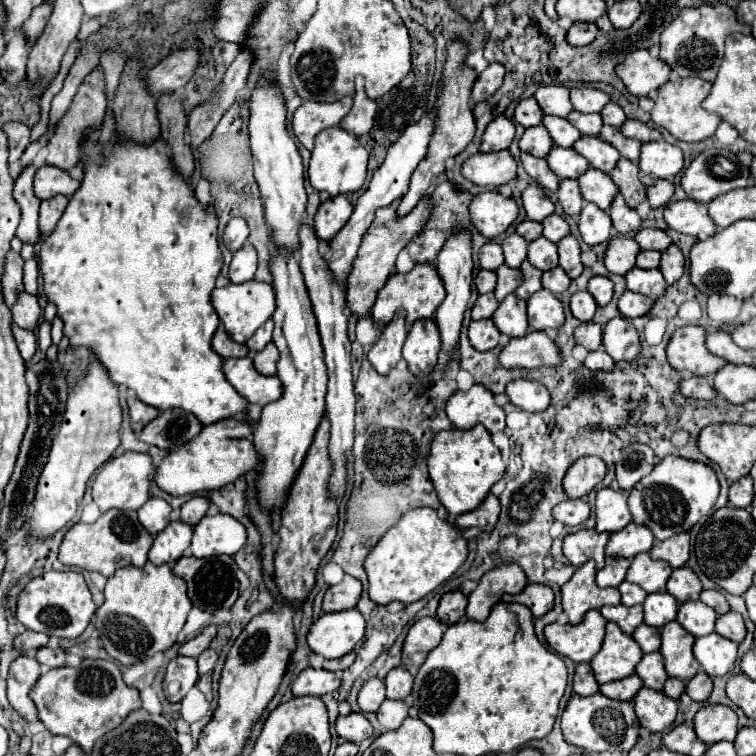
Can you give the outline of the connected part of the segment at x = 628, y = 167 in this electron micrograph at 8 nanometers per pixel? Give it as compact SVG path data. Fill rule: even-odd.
M621 158L617 162L617 168L611 172L613 182L617 182L625 202L629 208L637 208L647 198L647 188L639 180L639 166L627 158Z

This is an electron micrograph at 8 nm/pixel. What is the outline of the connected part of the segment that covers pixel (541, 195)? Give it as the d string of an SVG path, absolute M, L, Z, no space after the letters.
M537 184L527 186L523 190L521 200L523 200L523 208L525 208L529 220L541 222L541 220L545 220L547 216L551 216L555 212L553 202L547 198L547 194L543 192L543 188L537 186Z

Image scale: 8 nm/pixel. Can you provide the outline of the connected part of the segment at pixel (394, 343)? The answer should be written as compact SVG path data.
M399 310L395 318L383 328L379 340L371 346L367 358L371 366L379 374L387 374L399 360L401 360L401 348L407 338L407 322L405 322L405 312Z

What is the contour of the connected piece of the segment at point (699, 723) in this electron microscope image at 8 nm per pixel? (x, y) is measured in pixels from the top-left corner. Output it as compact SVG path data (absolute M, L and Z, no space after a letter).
M723 704L701 706L695 714L695 734L707 746L721 740L735 740L737 734L737 714Z

